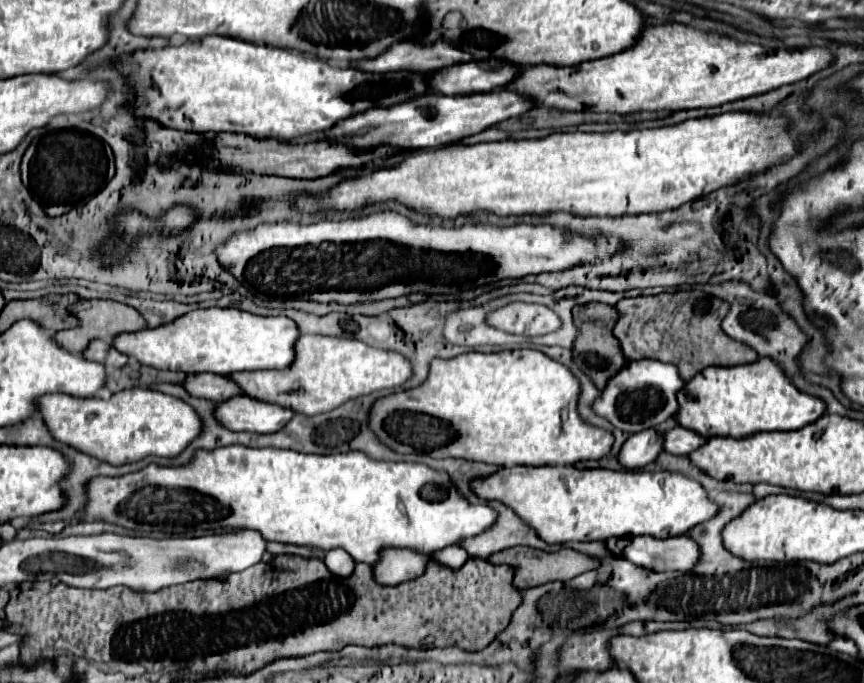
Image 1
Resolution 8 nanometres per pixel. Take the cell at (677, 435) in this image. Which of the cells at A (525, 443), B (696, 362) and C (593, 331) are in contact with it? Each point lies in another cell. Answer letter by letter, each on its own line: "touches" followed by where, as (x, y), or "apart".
A: apart
B: apart
C: apart

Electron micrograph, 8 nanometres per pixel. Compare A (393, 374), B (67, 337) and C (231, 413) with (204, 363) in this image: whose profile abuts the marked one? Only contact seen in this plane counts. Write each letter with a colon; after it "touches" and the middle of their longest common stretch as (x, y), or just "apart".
A: touches (270, 368)
B: touches (128, 331)
C: apart

